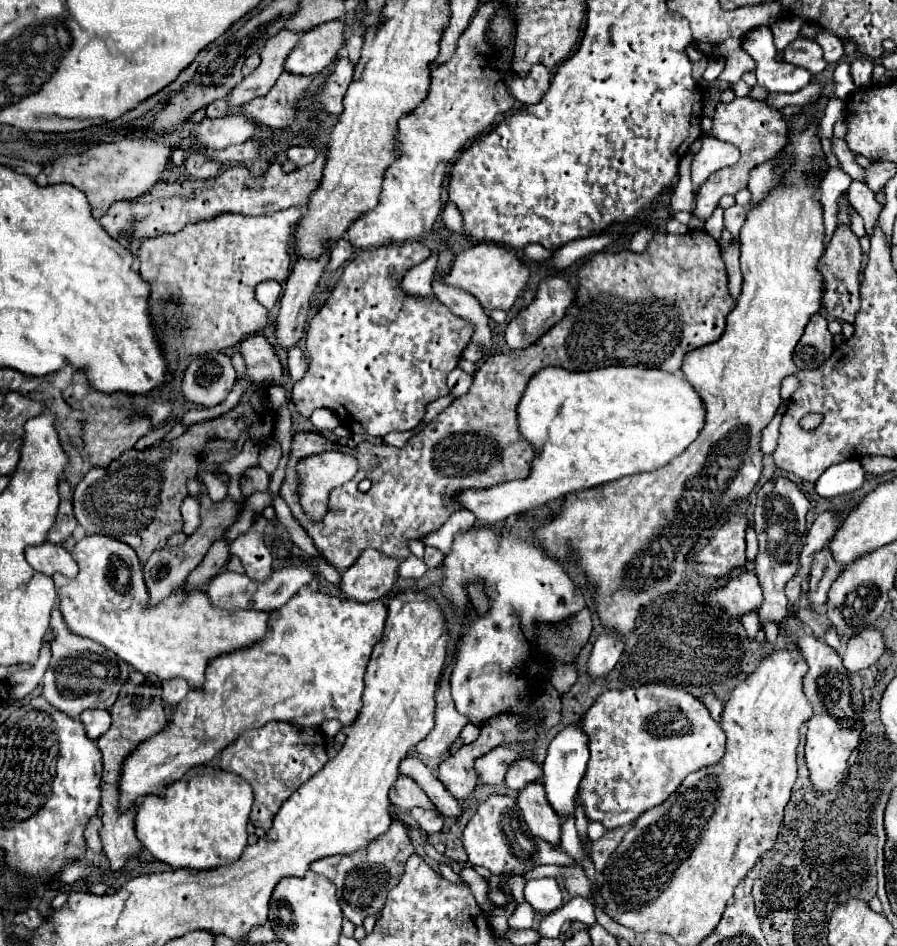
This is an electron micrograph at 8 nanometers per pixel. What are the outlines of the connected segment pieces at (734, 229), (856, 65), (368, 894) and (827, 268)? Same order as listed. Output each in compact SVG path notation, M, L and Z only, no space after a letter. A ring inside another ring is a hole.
M734 204L734 206L730 206L728 210L724 210L724 222L726 222L726 228L732 232L734 238L738 238L744 220L746 220L746 208L744 208L744 206Z
M858 58L850 64L852 68L852 78L854 78L854 84L858 88L864 88L872 82L872 62L866 60L866 58Z
M394 820L392 828L388 828L384 836L378 836L364 850L356 854L356 860L354 856L348 856L350 864L344 860L344 856L330 856L330 858L320 858L312 862L310 870L336 884L338 888L336 894L338 894L338 902L340 902L344 916L354 926L362 926L362 922L368 916L378 914L382 910L382 904L384 904L382 894L388 894L388 890L398 884L400 876L404 874L404 864L412 852L414 852L414 846L404 830L404 824ZM344 866L352 866L352 868L344 868Z
M840 224L818 264L820 272L824 274L824 308L826 312L842 322L854 322L856 312L860 310L860 268L862 268L862 248L860 238L852 232L848 224Z

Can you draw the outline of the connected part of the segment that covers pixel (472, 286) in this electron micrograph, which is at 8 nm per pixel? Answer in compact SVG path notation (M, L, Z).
M472 244L462 248L456 256L454 262L450 266L450 272L442 274L440 280L446 286L464 290L468 294L472 294L486 312L490 310L510 310L512 304L516 302L516 298L520 296L520 292L526 286L528 280L528 268L516 258L514 252L496 246L496 244Z

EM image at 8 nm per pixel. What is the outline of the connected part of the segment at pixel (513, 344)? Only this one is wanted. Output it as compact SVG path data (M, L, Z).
M548 276L546 280L540 282L538 286L538 294L534 298L534 302L530 306L526 306L524 310L520 310L508 324L506 328L506 344L512 350L524 350L528 346L532 346L540 336L544 336L554 324L558 324L564 318L566 308L570 306L570 302L574 300L574 290L570 288L570 284L564 278L558 276Z

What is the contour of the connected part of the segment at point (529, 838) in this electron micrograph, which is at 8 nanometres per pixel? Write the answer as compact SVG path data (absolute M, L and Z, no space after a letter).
M492 794L478 806L478 810L464 828L462 844L468 854L468 862L474 866L484 866L492 874L502 874L502 872L524 874L538 864L574 866L574 860L568 858L564 852L558 852L552 844L540 840L538 836L532 836L532 832L528 832L528 826L522 818L516 800L502 794Z

